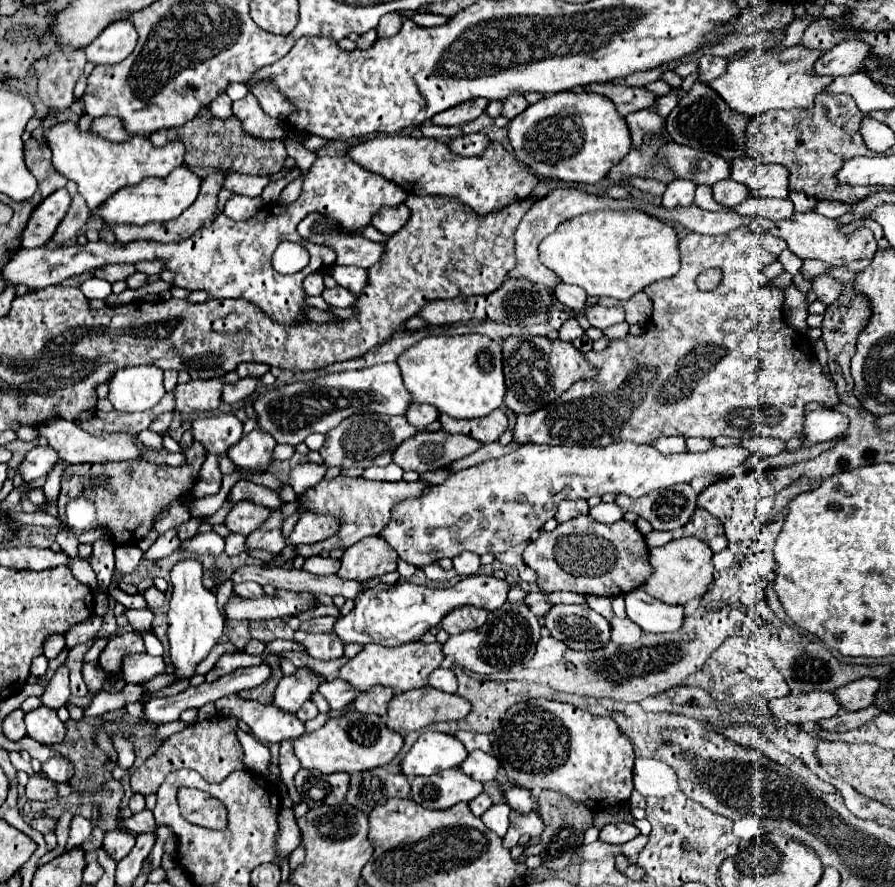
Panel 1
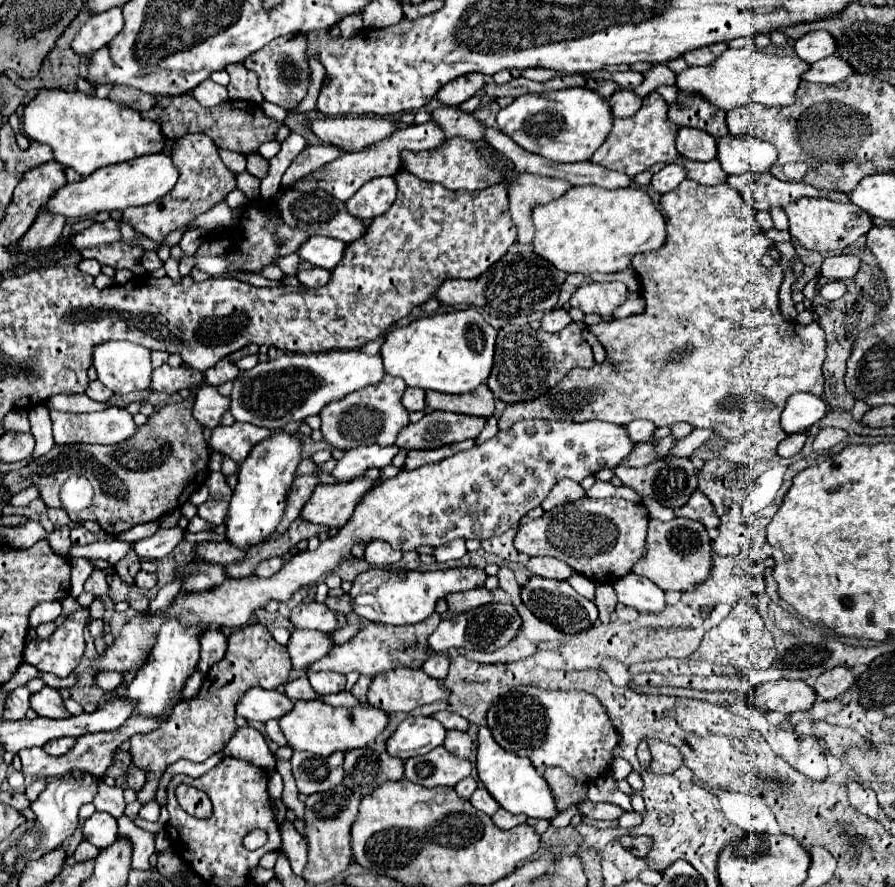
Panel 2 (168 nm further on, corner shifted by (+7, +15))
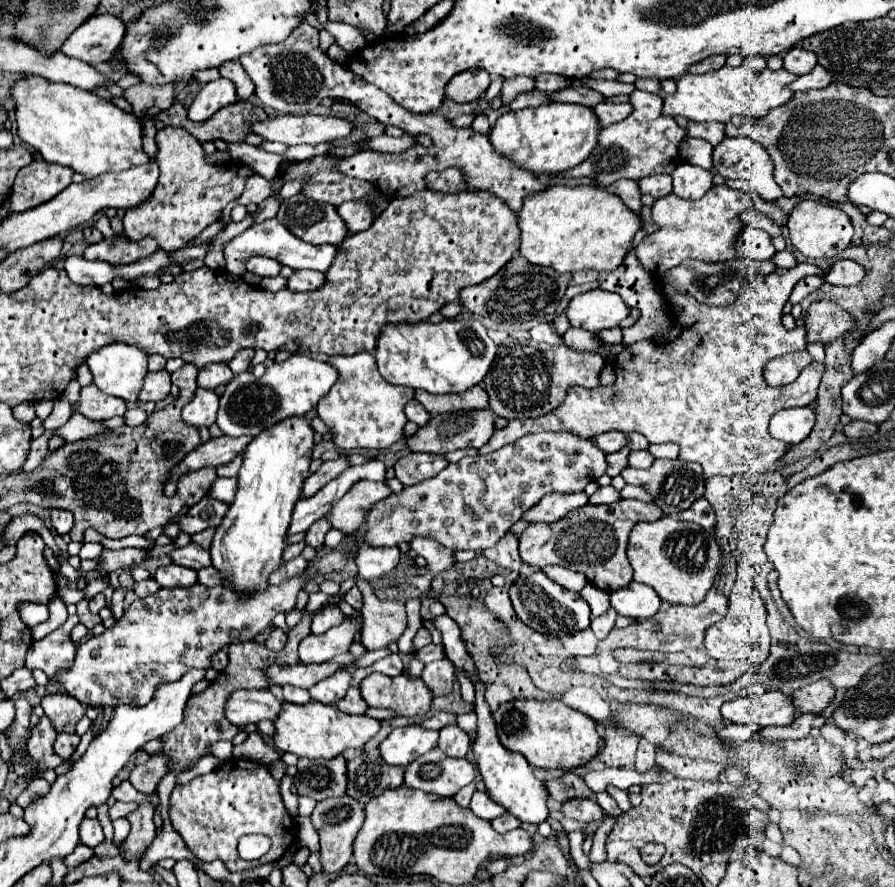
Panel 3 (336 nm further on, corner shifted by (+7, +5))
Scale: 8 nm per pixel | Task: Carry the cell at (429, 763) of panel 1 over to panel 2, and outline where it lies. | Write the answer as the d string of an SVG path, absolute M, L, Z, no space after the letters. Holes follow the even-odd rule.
M407 718L387 740L387 752L401 760L409 760L419 752L429 752L437 746L443 746L445 734L447 730L435 718Z

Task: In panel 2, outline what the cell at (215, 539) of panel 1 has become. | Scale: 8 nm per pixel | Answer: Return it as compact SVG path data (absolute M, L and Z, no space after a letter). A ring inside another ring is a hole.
M175 526L175 528L163 528L159 532L155 532L151 538L143 538L143 540L133 542L133 550L141 558L149 558L149 560L165 558L183 540L185 532L187 530L183 530L179 526Z

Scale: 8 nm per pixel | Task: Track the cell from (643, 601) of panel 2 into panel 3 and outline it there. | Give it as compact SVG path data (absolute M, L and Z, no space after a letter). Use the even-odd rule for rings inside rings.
M631 582L629 586L611 592L611 606L617 610L621 616L629 618L651 618L657 614L661 604L661 598L657 598L657 592L645 584Z

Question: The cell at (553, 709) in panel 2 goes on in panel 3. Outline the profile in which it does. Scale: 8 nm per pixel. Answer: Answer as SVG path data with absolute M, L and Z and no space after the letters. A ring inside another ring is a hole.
M559 700L505 702L493 712L493 718L497 722L501 744L513 752L521 752L527 758L527 762L537 768L569 770L587 764L601 750L601 736L597 732L595 720L591 720L579 710L569 708Z

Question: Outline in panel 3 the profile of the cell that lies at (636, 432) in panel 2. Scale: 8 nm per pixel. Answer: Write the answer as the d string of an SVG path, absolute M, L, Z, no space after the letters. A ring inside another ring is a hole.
M605 432L605 434L593 436L591 440L593 440L593 444L595 444L599 450L603 450L603 452L609 454L609 452L621 450L621 448L625 446L625 442L627 442L627 436L625 436L623 432Z

